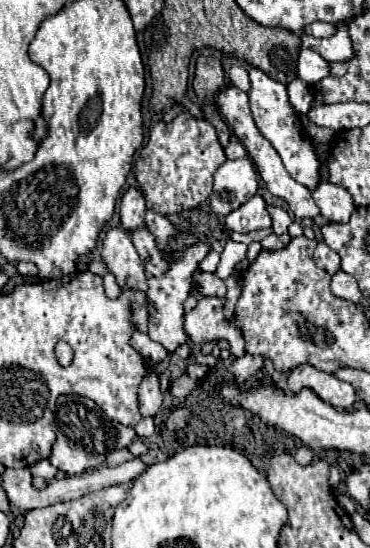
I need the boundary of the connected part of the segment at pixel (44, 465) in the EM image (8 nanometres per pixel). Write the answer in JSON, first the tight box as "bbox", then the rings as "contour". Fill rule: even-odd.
{"bbox":[30,459,58,482],"contour":[[[47,459],[36,462],[33,466],[30,466],[30,471],[34,477],[42,477],[47,482],[55,478],[58,470],[50,464]]]}

